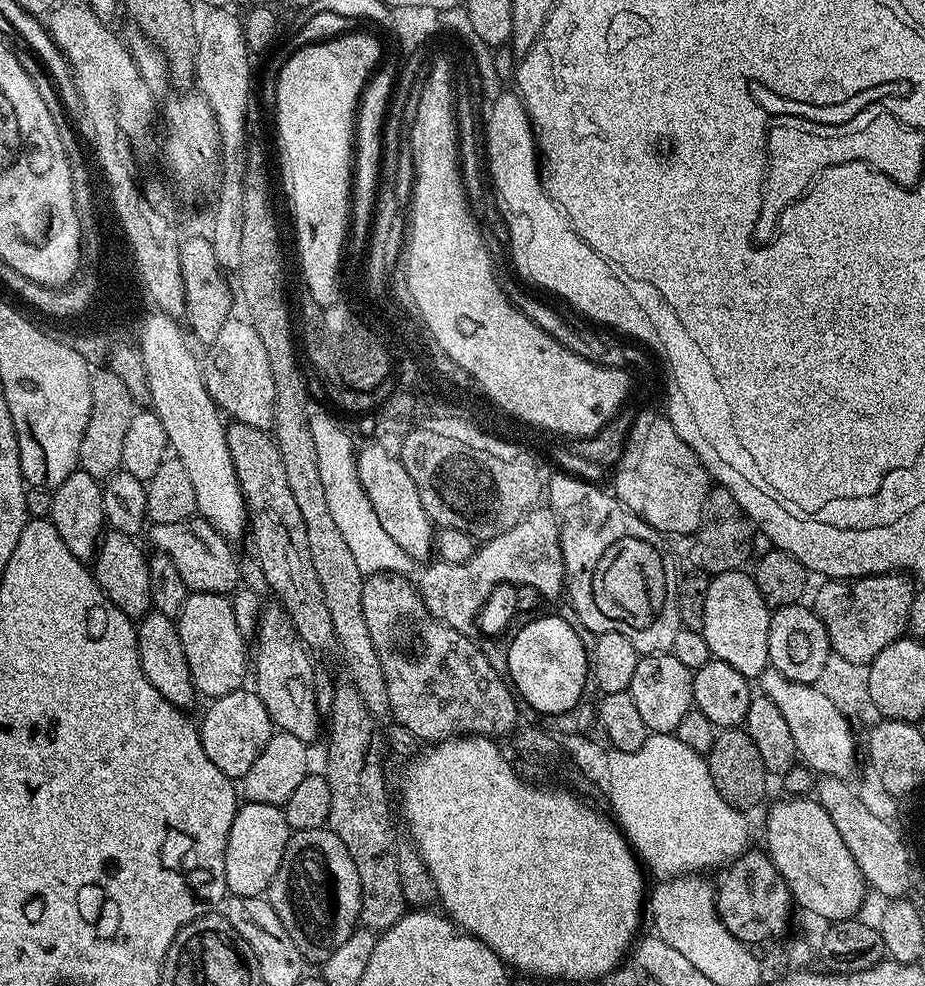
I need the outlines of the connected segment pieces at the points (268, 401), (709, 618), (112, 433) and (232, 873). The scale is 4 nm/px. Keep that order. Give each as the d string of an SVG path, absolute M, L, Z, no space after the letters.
M228 318L219 331L214 334L213 340L212 358L210 354L210 363L206 368L206 383L212 394L212 399L227 415L228 412L232 415L233 421L255 428L271 429L275 421L272 402L272 377L269 376L268 361L264 357L264 350L260 340L257 340L255 332L245 327L244 324L238 324L234 319Z
M733 570L711 577L706 590L703 630L711 655L726 662L726 666L734 666L738 674L749 678L759 677L768 664L769 615L769 606L749 573L747 576L744 570Z
M110 370L92 372L90 386L90 422L86 422L86 434L82 434L79 471L90 474L101 482L121 471L122 442L126 438L126 429L134 411L134 402L130 390L122 386L122 378Z
M241 803L226 838L224 873L229 893L233 896L264 896L274 882L274 874L278 874L278 866L282 866L282 854L286 854L292 833L281 805Z

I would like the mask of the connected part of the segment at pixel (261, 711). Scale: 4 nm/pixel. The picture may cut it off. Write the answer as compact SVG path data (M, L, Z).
M252 690L231 692L215 697L211 701L208 713L204 716L204 725L199 725L200 741L206 750L206 758L222 770L222 774L233 778L242 778L258 754L266 750L266 742L274 735L274 725L262 698Z

